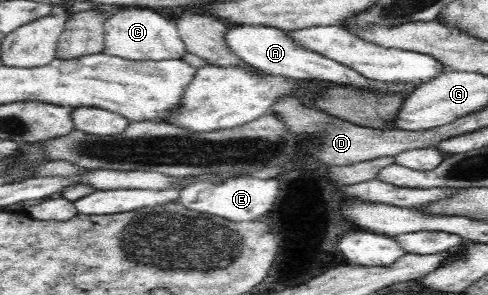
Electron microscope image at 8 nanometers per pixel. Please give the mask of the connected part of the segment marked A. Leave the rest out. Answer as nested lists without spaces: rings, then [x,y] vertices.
[[[226,23],[224,35],[225,46],[231,53],[242,59],[246,65],[256,67],[265,74],[283,75],[287,78],[297,79],[322,79],[323,81],[334,81],[343,86],[353,86],[363,90],[375,90],[375,92],[395,92],[409,97],[417,85],[412,83],[383,83],[363,77],[354,69],[339,63],[333,59],[313,52],[291,38],[289,32],[273,26],[259,26],[249,24]]]

